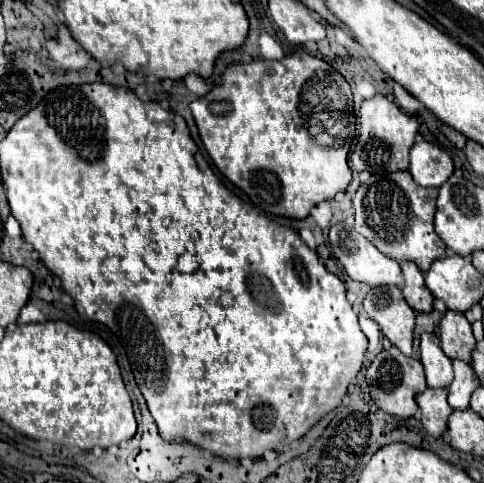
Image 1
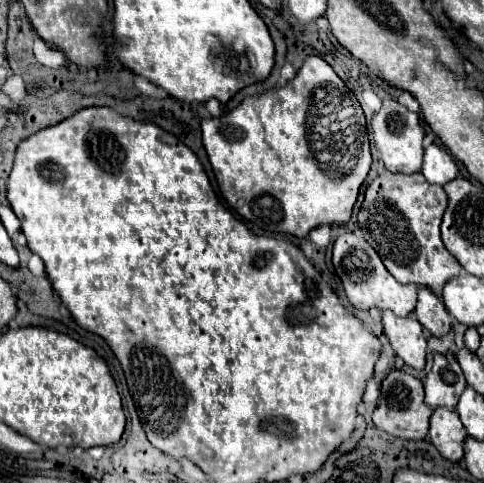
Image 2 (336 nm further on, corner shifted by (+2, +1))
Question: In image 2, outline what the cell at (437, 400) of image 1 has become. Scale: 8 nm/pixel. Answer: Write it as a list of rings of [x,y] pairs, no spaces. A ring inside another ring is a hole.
[[[437,407],[431,415],[429,437],[431,437],[431,443],[447,461],[457,463],[463,459],[463,441],[467,433],[455,411]]]

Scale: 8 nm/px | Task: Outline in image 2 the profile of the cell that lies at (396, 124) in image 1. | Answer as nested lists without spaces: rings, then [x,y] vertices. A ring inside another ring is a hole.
[[[383,99],[383,107],[379,113],[373,115],[373,137],[379,151],[379,159],[385,163],[385,167],[393,173],[417,173],[423,163],[423,137],[425,131],[421,127],[419,113],[411,113],[403,105],[399,105],[395,99]]]

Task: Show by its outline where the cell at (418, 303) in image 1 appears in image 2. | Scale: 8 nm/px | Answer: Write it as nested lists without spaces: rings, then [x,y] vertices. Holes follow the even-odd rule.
[[[419,287],[419,301],[417,301],[415,317],[433,337],[443,337],[451,331],[453,317],[445,309],[443,301],[437,295],[429,293],[429,289]]]

